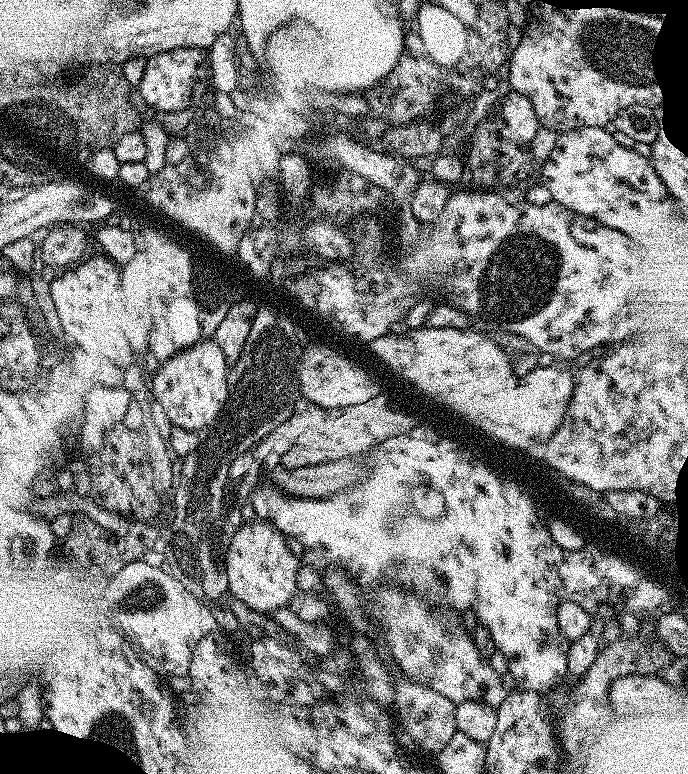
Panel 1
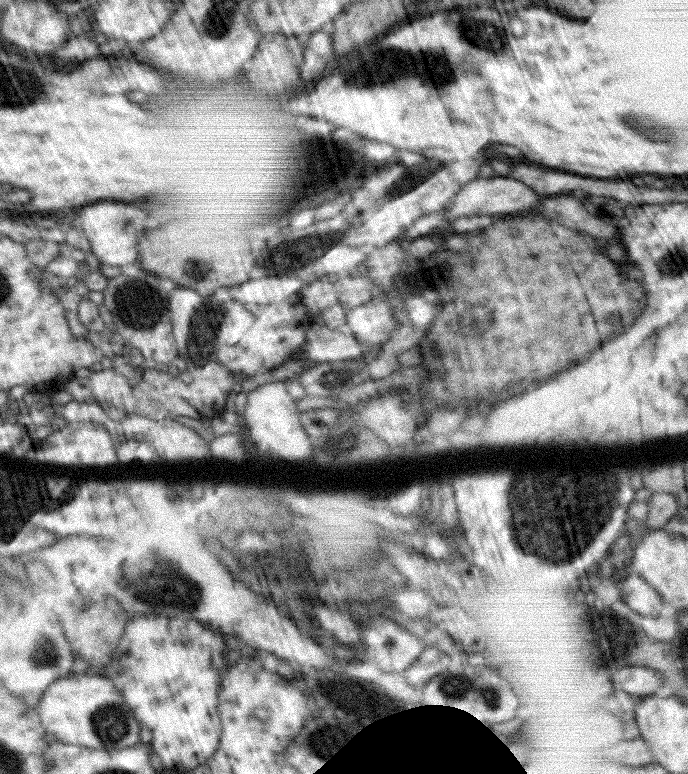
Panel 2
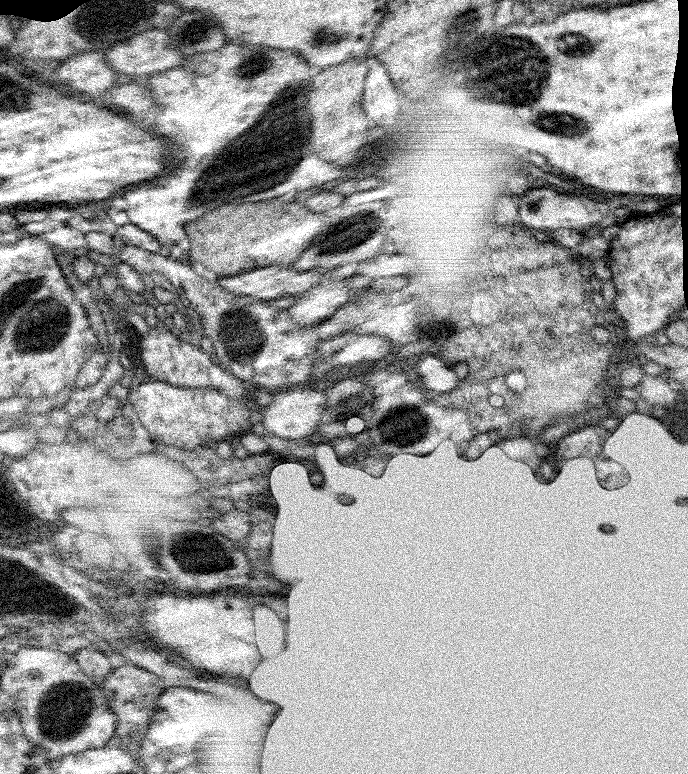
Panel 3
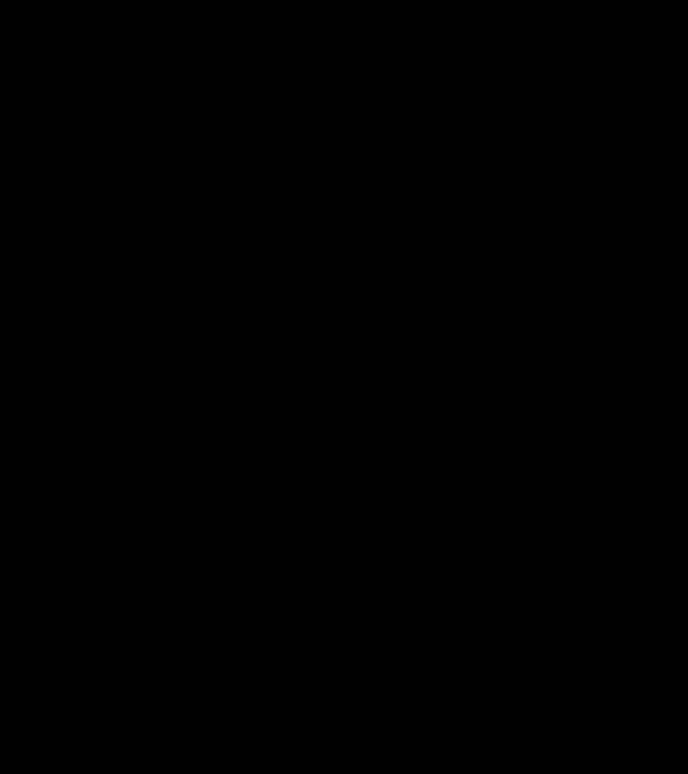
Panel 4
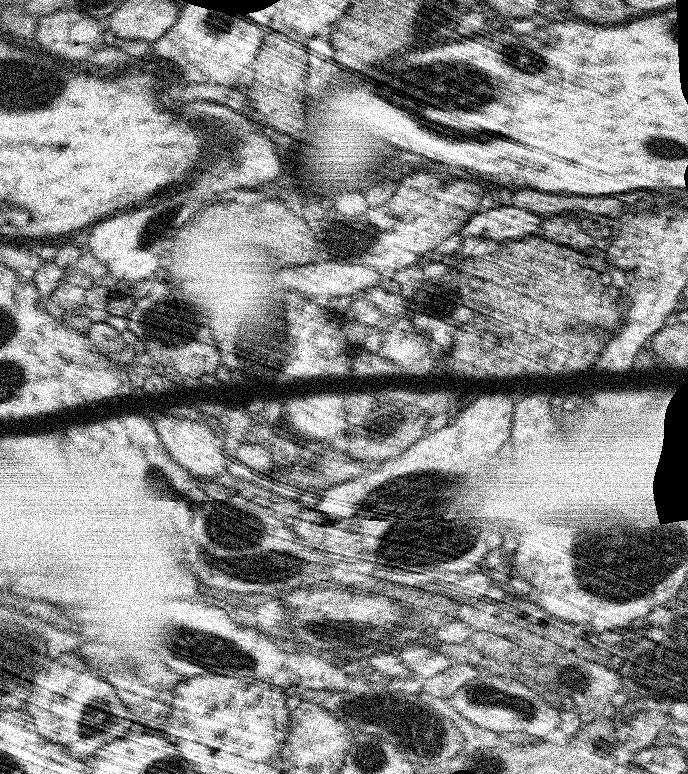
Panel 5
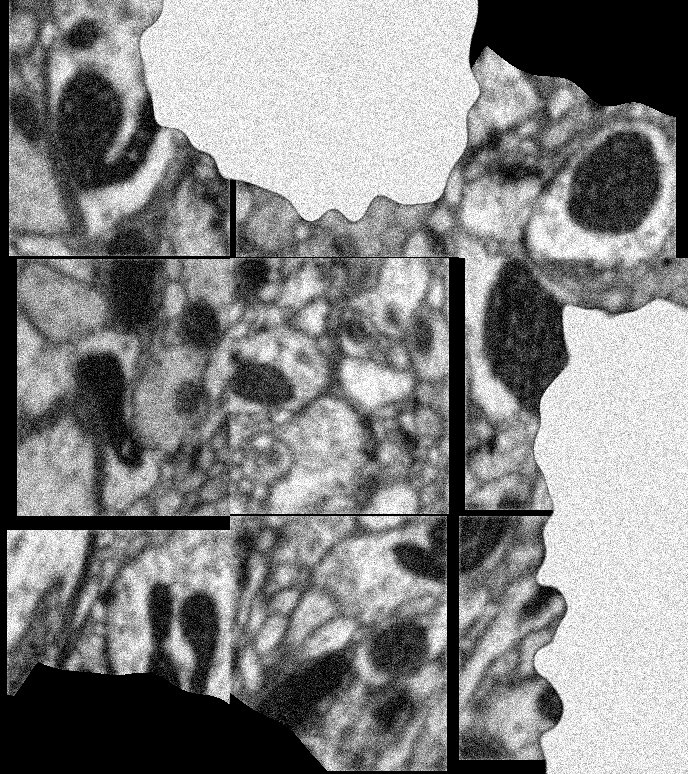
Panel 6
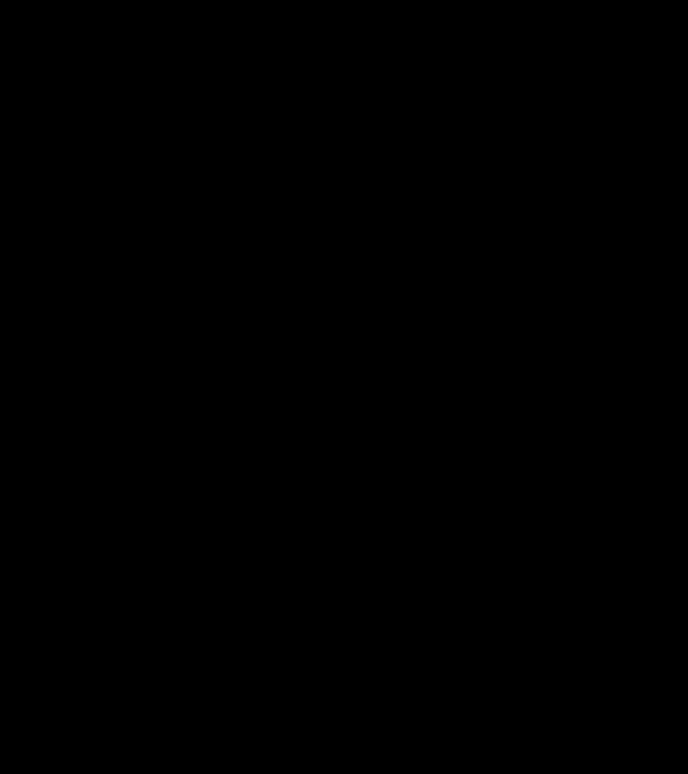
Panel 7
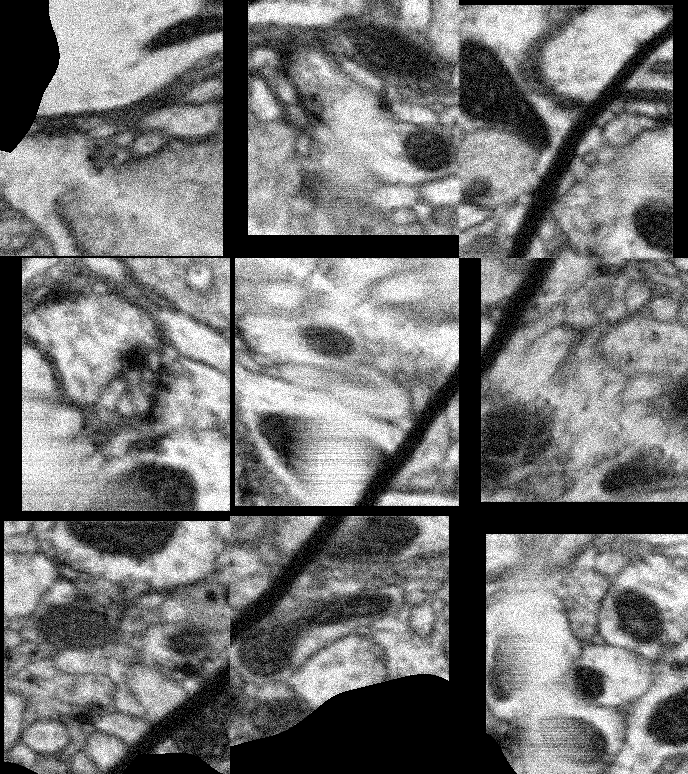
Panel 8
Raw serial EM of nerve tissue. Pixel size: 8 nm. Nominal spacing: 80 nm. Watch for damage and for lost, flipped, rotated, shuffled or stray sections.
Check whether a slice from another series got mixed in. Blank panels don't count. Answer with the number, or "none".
1

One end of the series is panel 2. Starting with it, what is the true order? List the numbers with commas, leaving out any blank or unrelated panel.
2, 5, 6, 8, 3

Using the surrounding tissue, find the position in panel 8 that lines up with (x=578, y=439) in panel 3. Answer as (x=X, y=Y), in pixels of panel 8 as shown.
(x=134, y=313)

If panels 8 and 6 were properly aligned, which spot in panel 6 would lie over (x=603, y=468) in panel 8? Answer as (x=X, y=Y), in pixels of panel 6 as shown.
(x=439, y=650)

